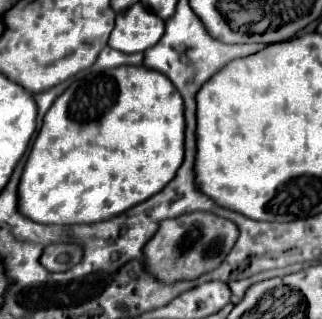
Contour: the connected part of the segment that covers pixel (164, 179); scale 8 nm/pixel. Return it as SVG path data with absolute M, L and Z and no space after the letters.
M143 66L83 72L53 102L19 182L19 212L37 224L103 222L161 192L183 162L183 100L165 74Z

